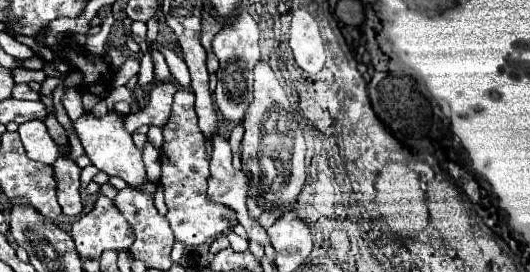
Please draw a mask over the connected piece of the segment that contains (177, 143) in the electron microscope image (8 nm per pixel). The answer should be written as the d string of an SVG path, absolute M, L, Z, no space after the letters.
M179 89L175 93L169 125L163 127L165 143L161 147L161 185L165 191L165 203L169 207L167 221L175 233L175 239L185 245L201 245L211 237L229 231L231 211L225 205L207 201L207 175L209 161L205 157L205 137L197 127L195 95L191 89Z

